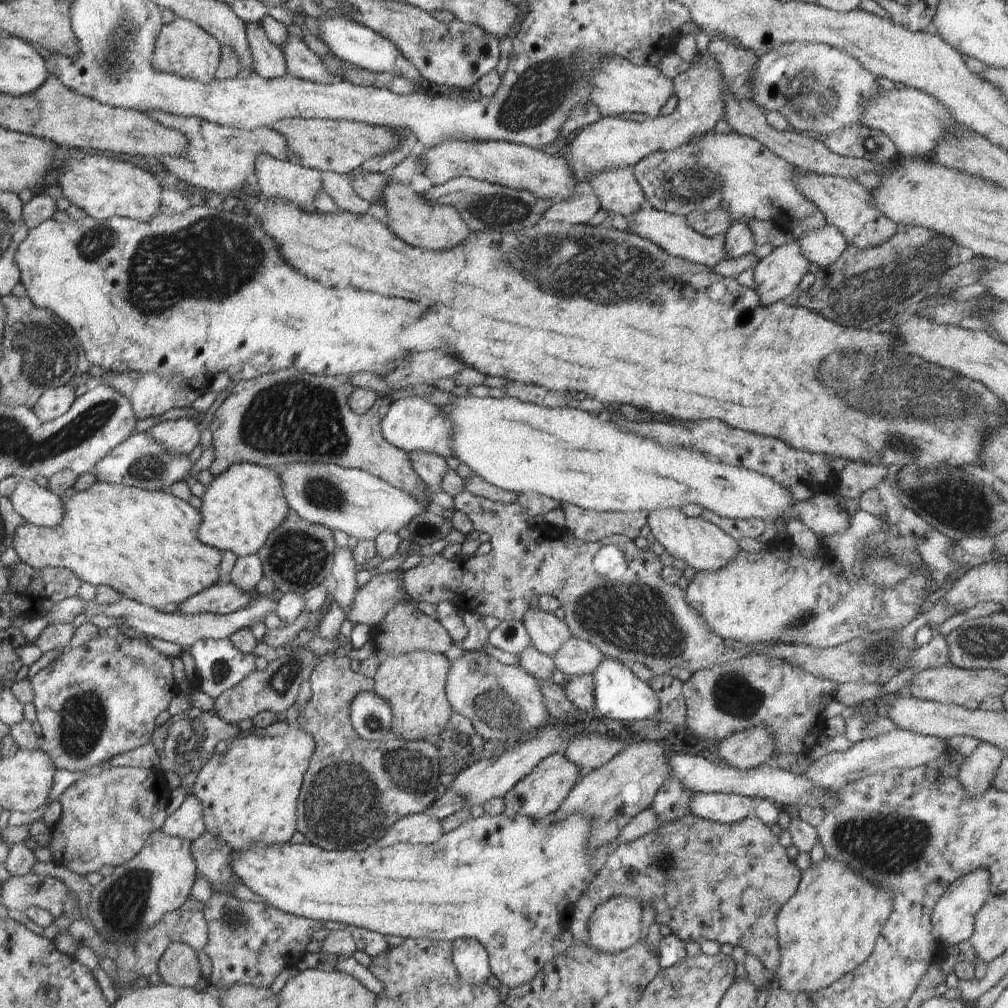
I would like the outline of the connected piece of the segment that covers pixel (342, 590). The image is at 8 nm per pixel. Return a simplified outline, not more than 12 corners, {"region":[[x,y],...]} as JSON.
{"region":[[336,546],[330,599],[345,614],[358,590],[352,551]]}

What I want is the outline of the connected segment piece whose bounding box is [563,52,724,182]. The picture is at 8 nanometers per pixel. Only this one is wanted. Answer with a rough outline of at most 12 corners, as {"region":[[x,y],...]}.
{"region":[[708,52],[672,79],[677,106],[602,117],[564,143],[586,181],[692,142],[723,119],[723,74]]}

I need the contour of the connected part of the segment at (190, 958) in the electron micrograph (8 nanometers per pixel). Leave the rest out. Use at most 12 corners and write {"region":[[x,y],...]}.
{"region":[[173,942],[157,962],[164,984],[196,987],[197,952]]}

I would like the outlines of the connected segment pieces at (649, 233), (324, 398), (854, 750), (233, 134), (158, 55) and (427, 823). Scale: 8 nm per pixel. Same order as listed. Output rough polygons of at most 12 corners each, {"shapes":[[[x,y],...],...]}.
{"shapes":[[[654,207],[606,224],[651,240],[673,257],[710,266],[724,259],[725,234],[705,237],[682,215]],[[344,375],[237,381],[210,423],[234,463],[360,469],[420,503],[427,484]],[[896,729],[813,761],[802,775],[838,791],[862,776],[929,765],[943,738]],[[162,111],[142,112],[181,132],[180,156],[158,157],[186,184],[241,188],[260,153],[288,161],[286,139]],[[188,19],[164,25],[155,71],[208,84],[221,44]],[[428,811],[396,821],[377,848],[396,843],[430,844],[443,835]]]}

